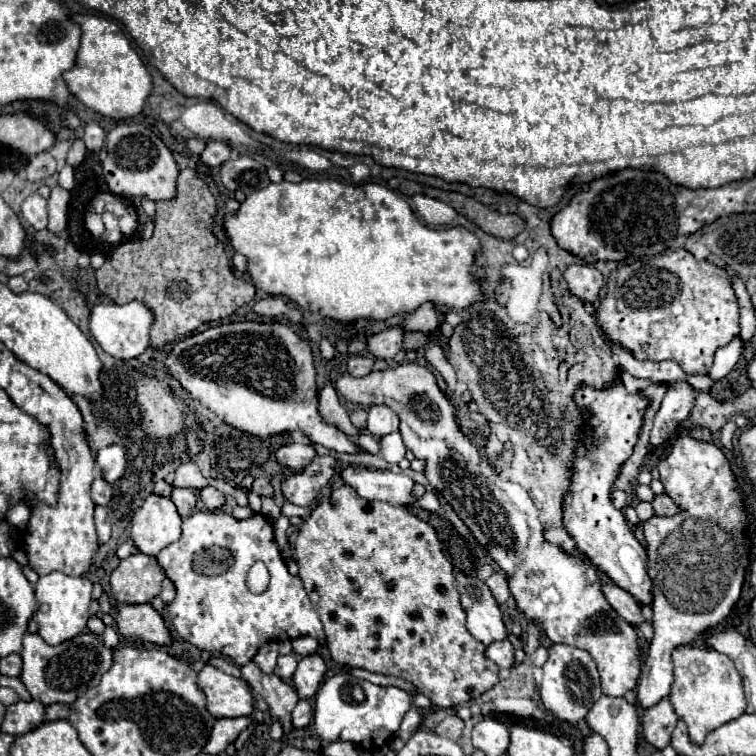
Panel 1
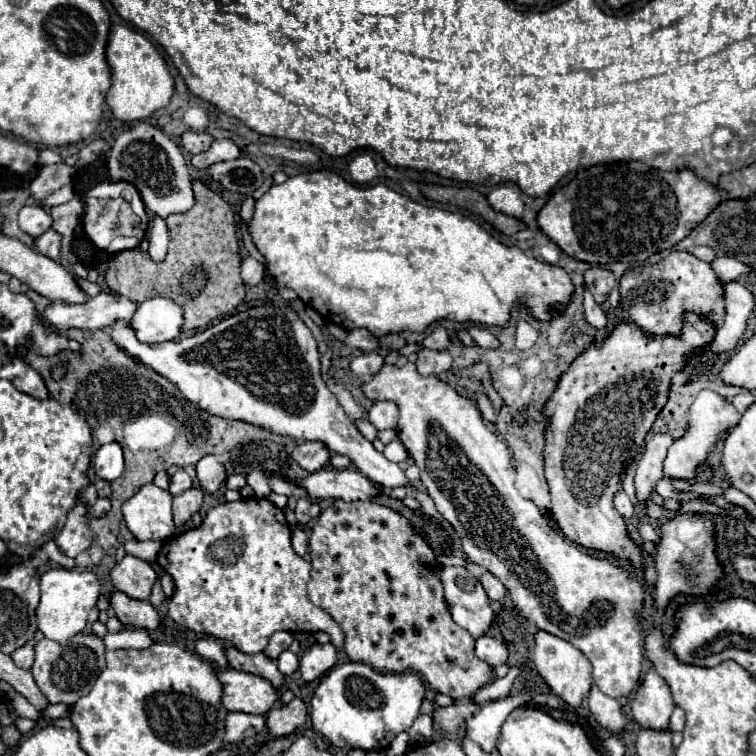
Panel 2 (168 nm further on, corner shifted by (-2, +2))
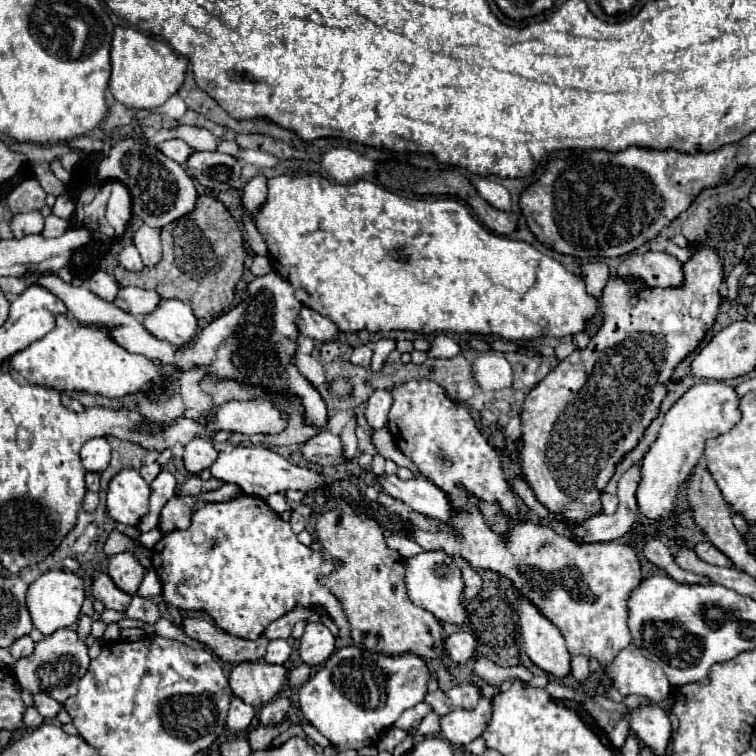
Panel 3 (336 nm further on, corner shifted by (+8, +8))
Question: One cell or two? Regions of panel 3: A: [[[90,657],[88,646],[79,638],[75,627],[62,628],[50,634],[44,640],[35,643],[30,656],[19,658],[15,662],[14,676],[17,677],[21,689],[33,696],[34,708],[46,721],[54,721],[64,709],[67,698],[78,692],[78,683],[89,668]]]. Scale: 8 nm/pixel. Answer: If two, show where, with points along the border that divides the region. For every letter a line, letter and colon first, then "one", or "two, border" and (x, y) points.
A: two, border (33, 695), (44, 692), (62, 704)

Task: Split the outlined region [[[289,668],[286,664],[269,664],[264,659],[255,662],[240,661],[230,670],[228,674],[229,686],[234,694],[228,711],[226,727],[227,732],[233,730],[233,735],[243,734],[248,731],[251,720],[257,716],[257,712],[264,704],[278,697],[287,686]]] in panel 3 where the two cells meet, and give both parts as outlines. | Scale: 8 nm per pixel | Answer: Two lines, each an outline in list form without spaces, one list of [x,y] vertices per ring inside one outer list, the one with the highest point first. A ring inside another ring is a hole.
[[[264,659],[240,661],[228,674],[234,697],[241,698],[258,711],[264,704],[278,697],[287,686],[289,668],[286,664],[269,664]]]
[[[232,698],[226,721],[227,732],[230,733],[230,730],[237,732],[233,735],[247,732],[251,725],[251,720],[257,716],[257,712],[254,706],[241,700],[241,698]]]

